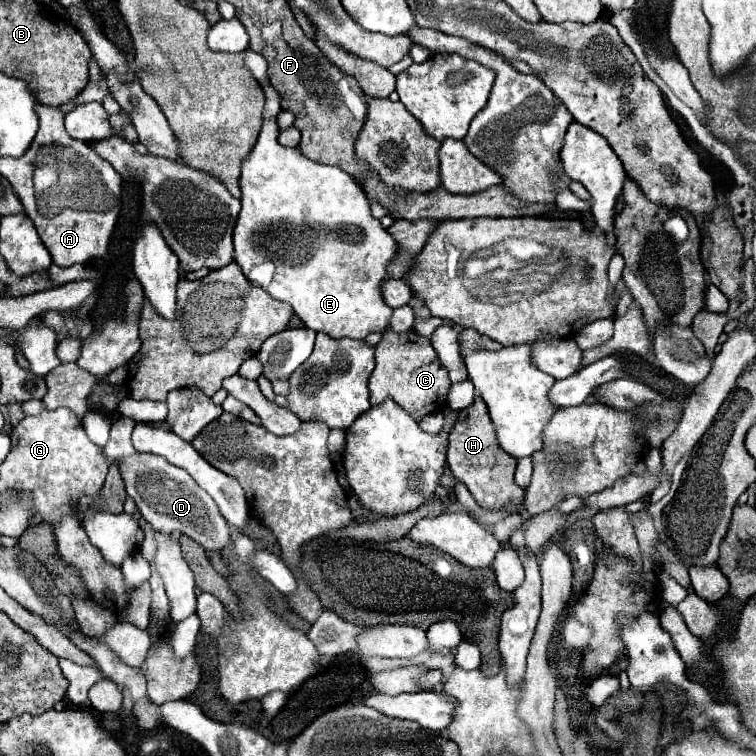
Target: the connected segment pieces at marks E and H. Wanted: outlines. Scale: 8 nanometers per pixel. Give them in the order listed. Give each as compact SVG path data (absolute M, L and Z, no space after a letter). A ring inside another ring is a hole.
M275 118L265 120L251 156L247 154L243 160L239 176L241 212L233 230L233 260L251 284L291 304L301 322L315 332L321 330L331 338L357 340L363 340L371 332L383 332L389 326L393 310L383 302L379 284L387 278L385 268L397 254L395 240L371 216L365 192L347 172L313 162L297 148L279 146L277 134Z
M475 396L473 404L459 412L459 420L453 426L449 434L449 448L447 448L447 464L453 472L453 476L463 482L477 504L481 508L505 508L511 500L523 502L523 488L519 488L513 482L513 472L517 466L517 460L505 454L497 446L495 430L491 426L491 420L487 416L487 406L485 402Z

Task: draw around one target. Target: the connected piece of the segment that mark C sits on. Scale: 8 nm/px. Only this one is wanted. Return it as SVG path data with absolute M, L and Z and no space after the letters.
M393 330L383 332L381 342L375 346L375 370L371 372L369 378L371 406L377 406L387 398L391 398L419 422L423 416L441 412L447 406L449 386L451 382L447 370L437 360L435 350L425 336L413 330L401 334Z

